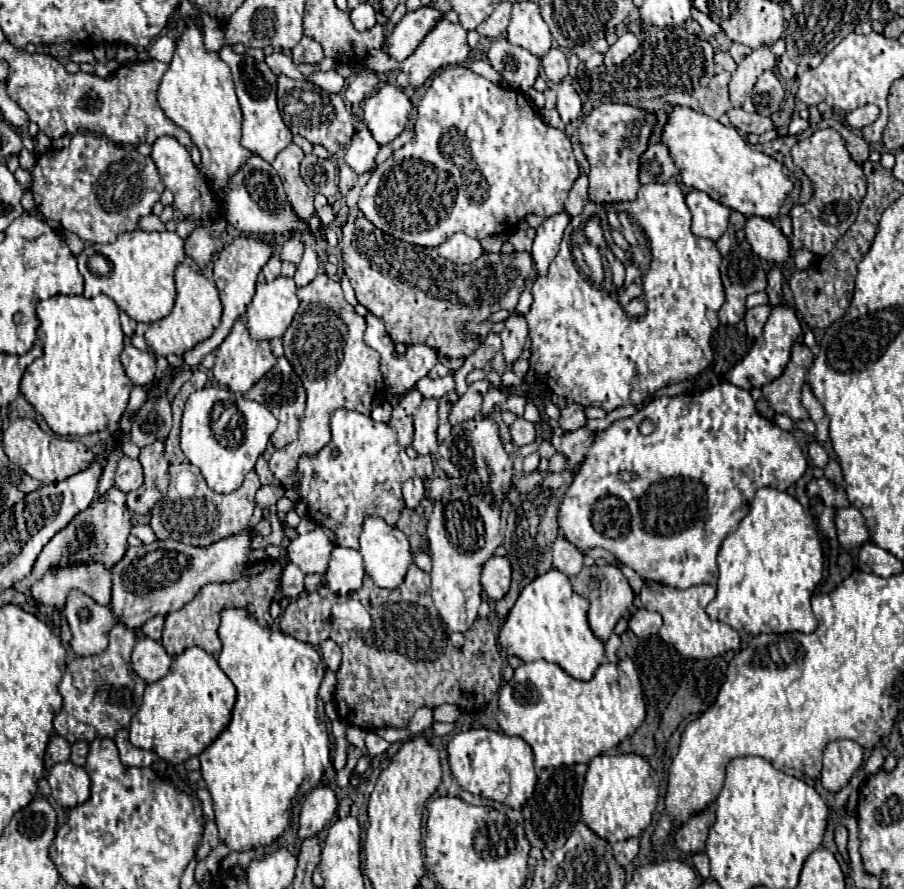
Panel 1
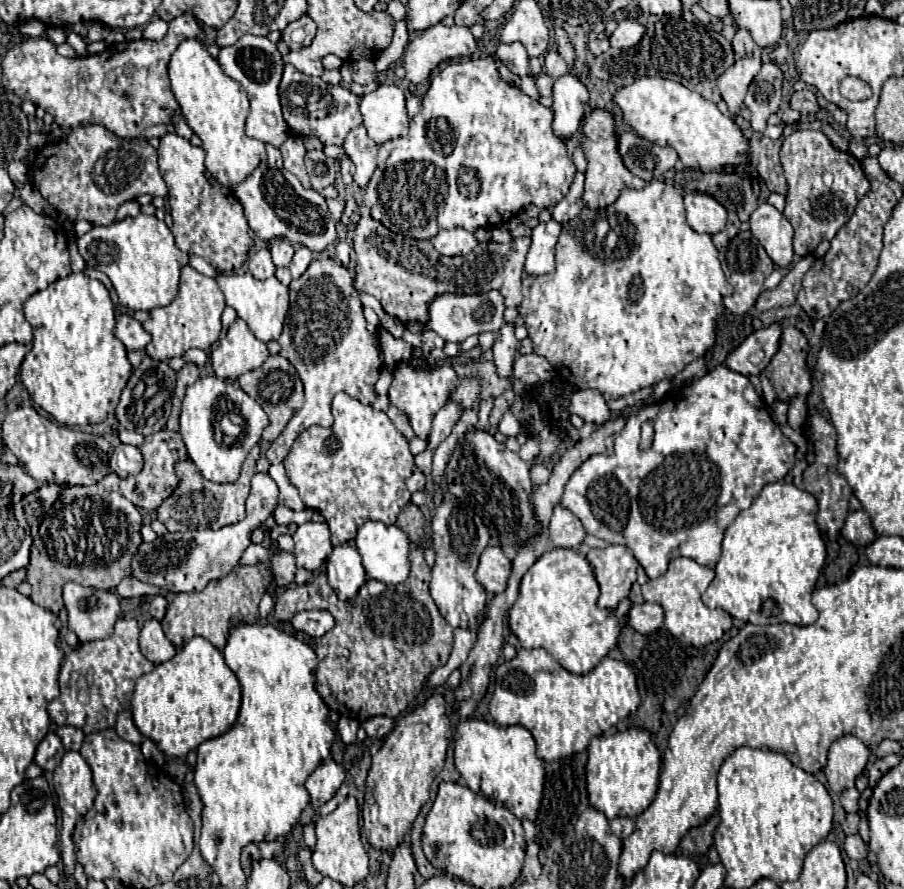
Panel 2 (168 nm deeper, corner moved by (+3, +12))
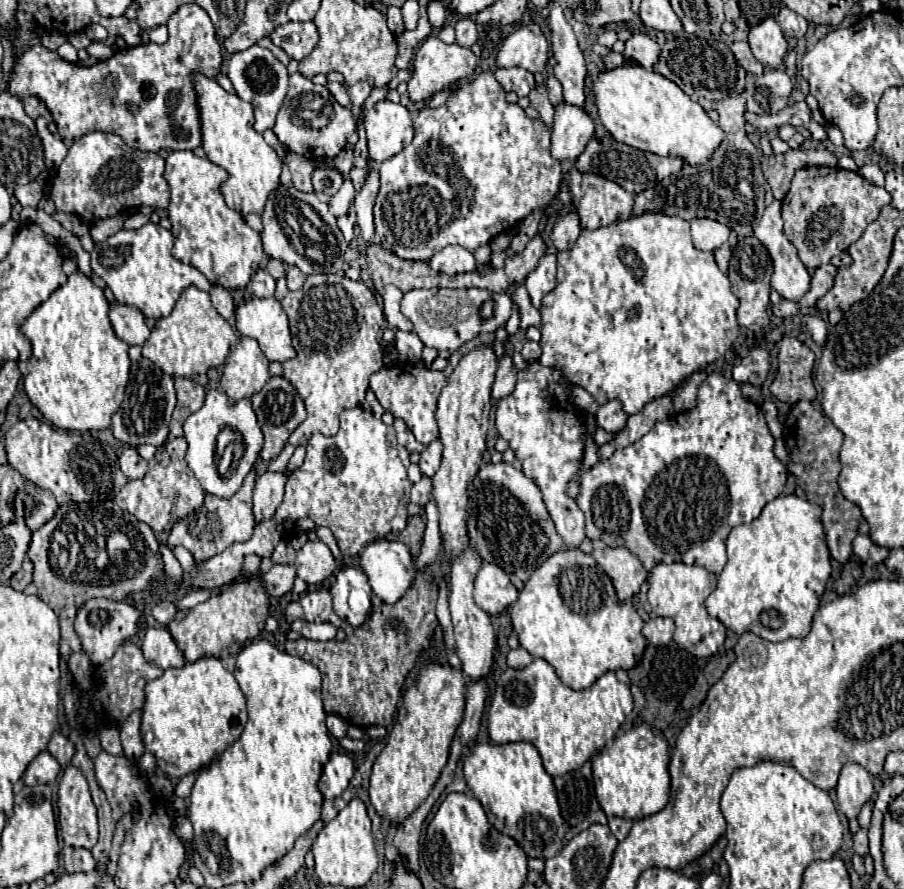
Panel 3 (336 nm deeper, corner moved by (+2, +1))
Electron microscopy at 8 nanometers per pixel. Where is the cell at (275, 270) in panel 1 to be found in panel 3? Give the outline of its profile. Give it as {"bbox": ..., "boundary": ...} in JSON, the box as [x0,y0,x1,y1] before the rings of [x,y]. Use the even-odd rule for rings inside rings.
{"bbox":[251,269,275,297],"boundary":[[[259,269],[251,277],[251,293],[255,297],[273,297],[273,293],[275,293],[275,279],[265,269]]]}

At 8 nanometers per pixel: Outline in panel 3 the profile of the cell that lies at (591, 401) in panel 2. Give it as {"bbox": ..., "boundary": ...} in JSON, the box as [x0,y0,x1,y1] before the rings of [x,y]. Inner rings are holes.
{"bbox":[595,399,627,433],"boundary":[[[617,399],[613,401],[607,401],[605,405],[601,405],[595,413],[595,421],[597,421],[597,427],[609,431],[609,433],[617,433],[625,427],[625,421],[627,421],[627,415],[623,413],[623,407]]]}

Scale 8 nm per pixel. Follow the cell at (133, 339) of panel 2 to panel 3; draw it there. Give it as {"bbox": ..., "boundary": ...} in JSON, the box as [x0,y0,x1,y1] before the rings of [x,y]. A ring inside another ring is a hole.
{"bbox":[109,305,149,345],"boundary":[[[111,305],[109,311],[111,325],[115,335],[127,345],[143,345],[149,339],[149,327],[145,325],[145,317],[139,315],[133,307],[127,305]]]}

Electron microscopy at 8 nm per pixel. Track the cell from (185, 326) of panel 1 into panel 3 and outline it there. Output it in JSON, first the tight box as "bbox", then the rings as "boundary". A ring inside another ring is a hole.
{"bbox":[143,285,235,377],"boundary":[[[191,285],[175,305],[169,317],[163,317],[151,329],[149,341],[143,345],[143,357],[153,361],[163,373],[171,377],[203,375],[209,367],[223,365],[231,345],[235,343],[231,325],[217,313],[209,293]]]}

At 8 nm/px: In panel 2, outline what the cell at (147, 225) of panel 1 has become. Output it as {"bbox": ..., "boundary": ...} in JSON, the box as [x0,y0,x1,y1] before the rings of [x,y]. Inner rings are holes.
{"bbox":[116,200,140,220],"boundary":[[[130,200],[118,208],[116,220],[124,220],[126,216],[138,216],[138,214],[140,214],[140,204],[136,200]]]}

